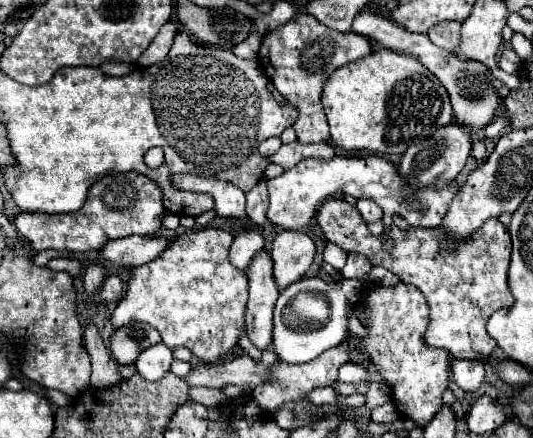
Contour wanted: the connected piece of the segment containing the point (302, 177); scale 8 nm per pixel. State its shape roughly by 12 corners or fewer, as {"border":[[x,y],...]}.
{"border":[[304,158],[268,182],[268,220],[300,230],[328,198],[436,228],[458,182],[412,190],[392,162]]}

